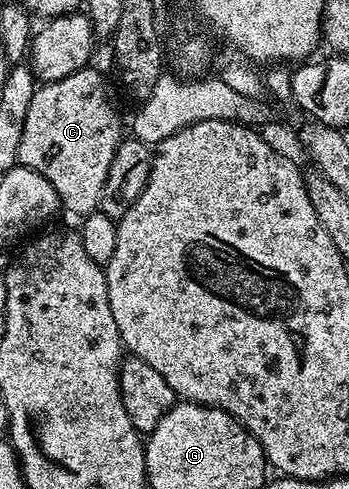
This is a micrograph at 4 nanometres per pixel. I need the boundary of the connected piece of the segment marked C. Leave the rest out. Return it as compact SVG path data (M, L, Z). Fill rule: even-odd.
M89 66L78 70L74 74L70 74L66 78L58 78L54 82L49 84L41 83L39 87L35 89L33 97L30 100L29 110L26 113L26 122L22 131L22 140L18 143L18 164L19 167L29 168L32 173L39 179L50 182L50 186L54 190L54 194L58 194L60 199L60 207L66 213L73 212L77 218L83 218L90 215L90 213L97 211L100 206L100 199L102 198L102 186L106 186L106 174L110 174L110 162L114 160L114 150L118 150L122 139L122 133L120 133L120 116L116 113L114 105L108 101L108 88L104 85L104 80L94 70L95 67Z

